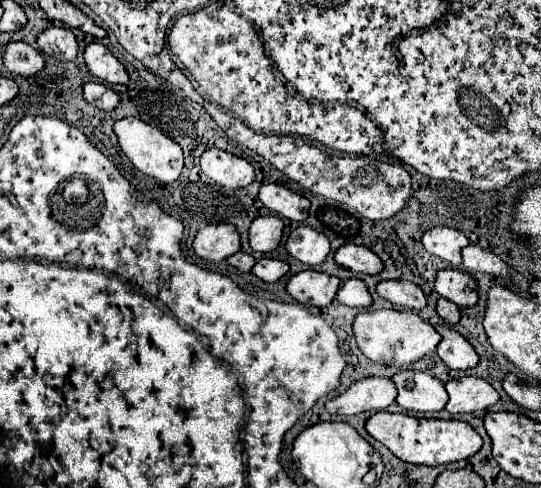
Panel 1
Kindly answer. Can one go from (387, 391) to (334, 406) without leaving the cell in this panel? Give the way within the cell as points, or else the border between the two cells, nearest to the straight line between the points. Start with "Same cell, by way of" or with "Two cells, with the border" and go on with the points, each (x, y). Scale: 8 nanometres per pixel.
Same cell, by way of (363, 402)

